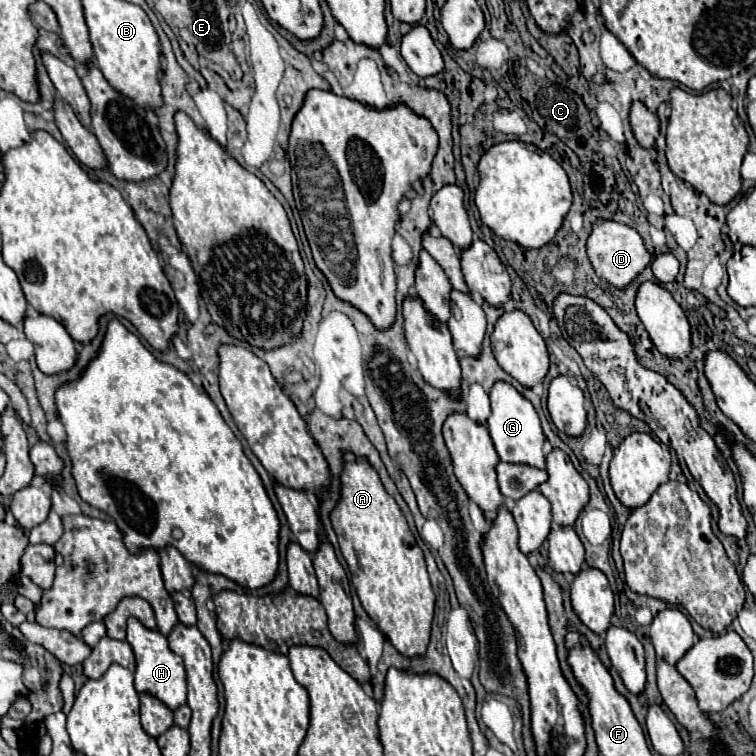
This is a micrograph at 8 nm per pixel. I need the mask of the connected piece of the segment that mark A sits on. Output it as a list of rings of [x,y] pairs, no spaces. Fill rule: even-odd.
[[[343,451],[341,495],[329,519],[351,571],[351,583],[369,617],[399,653],[407,657],[425,655],[433,623],[435,593],[429,583],[423,551],[399,505],[385,491],[377,471],[367,459],[359,459],[351,451]]]

